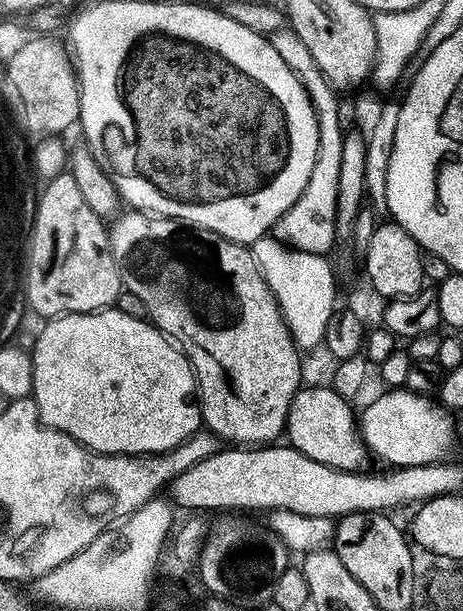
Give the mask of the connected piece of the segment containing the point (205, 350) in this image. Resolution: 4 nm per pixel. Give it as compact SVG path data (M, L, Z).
M127 210L122 214L116 215L113 223L109 228L109 239L111 242L111 253L115 259L115 264L119 268L119 278L122 287L126 291L137 294L137 298L141 298L141 302L145 302L145 310L150 323L154 324L164 336L174 341L190 362L191 369L195 372L199 411L203 414L203 424L206 431L213 436L218 436L220 441L226 442L231 446L267 446L272 442L278 441L275 439L284 435L287 426L289 406L293 402L296 392L301 387L301 352L295 343L295 339L291 336L291 331L287 329L286 322L283 321L279 303L275 300L275 293L269 290L269 286L263 277L263 272L255 260L254 251L248 245L226 240L225 237L218 236L215 232L184 224L182 220L171 220L167 216L157 216L149 212Z

